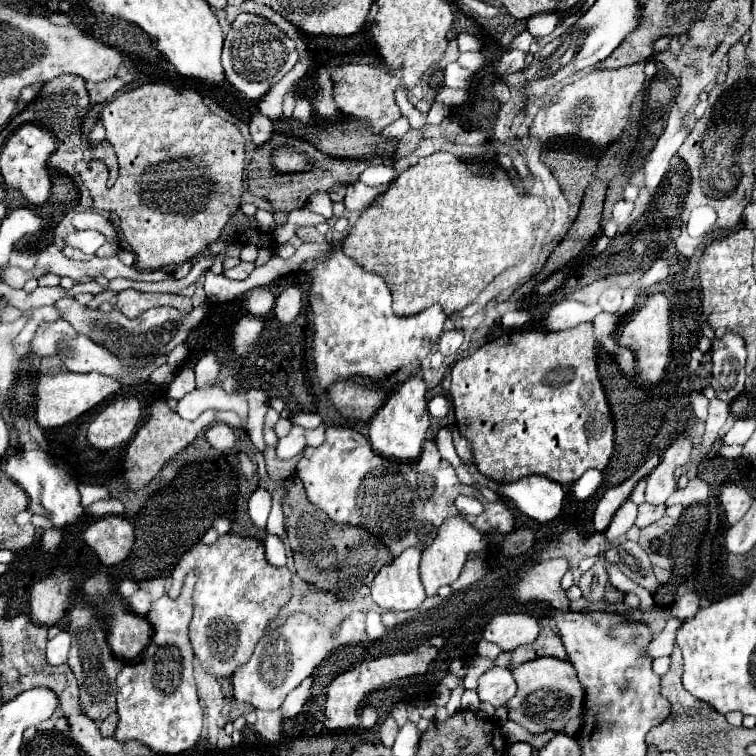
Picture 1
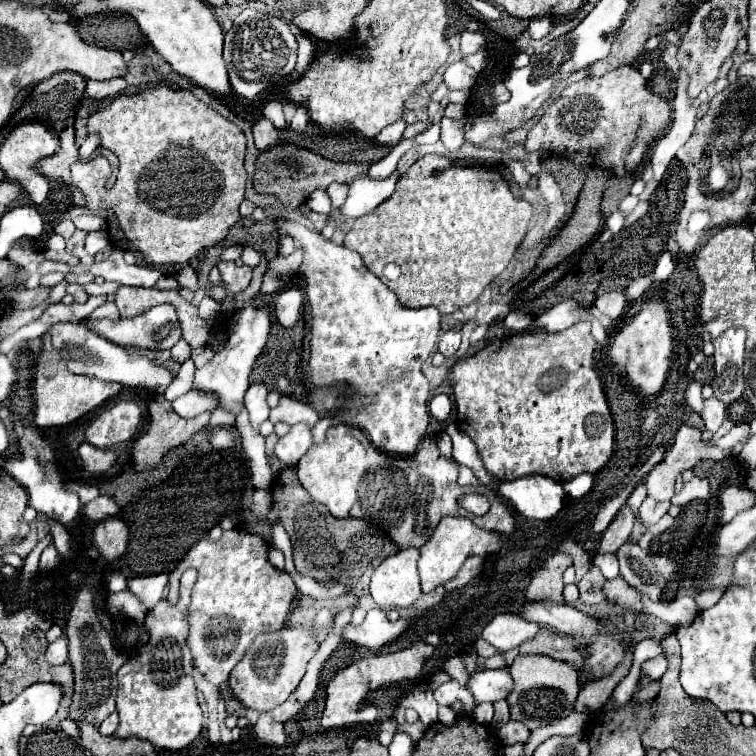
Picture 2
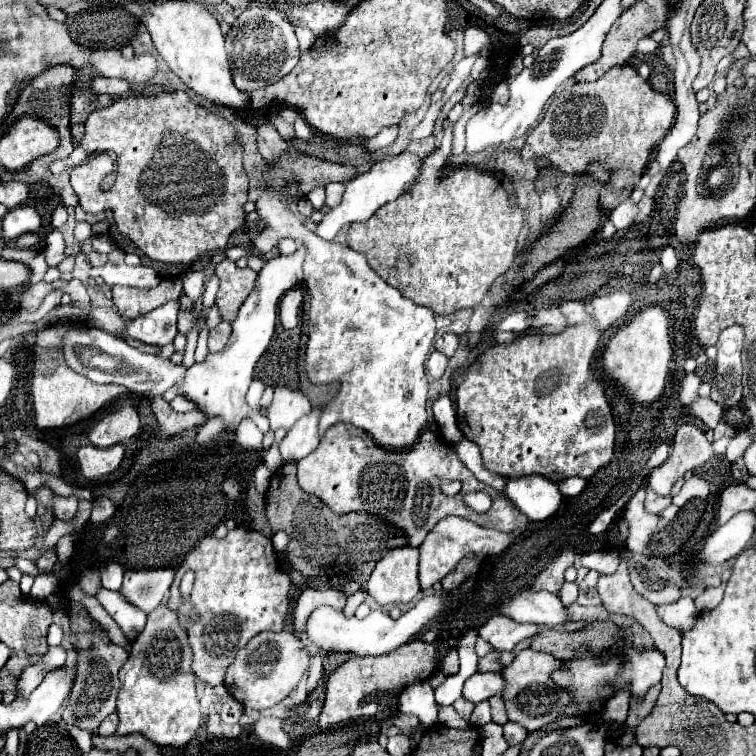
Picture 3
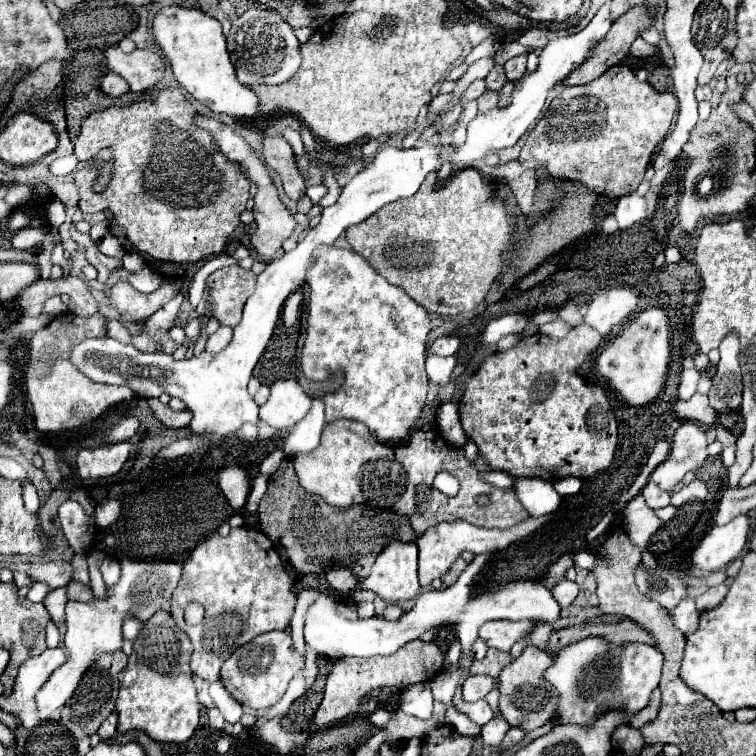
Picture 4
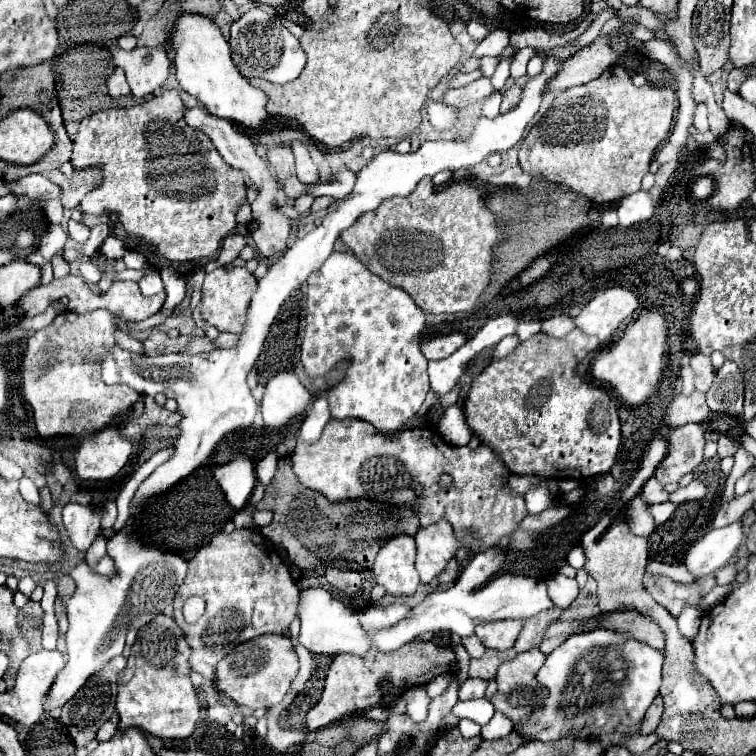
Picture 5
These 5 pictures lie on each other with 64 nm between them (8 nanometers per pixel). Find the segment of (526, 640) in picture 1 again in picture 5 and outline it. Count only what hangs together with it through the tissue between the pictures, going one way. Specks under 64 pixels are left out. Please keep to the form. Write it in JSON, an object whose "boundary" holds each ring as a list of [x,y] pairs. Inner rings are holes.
{"boundary":[[[500,620],[500,622],[488,622],[476,628],[476,636],[482,640],[486,648],[494,650],[510,650],[522,630],[522,620]]]}

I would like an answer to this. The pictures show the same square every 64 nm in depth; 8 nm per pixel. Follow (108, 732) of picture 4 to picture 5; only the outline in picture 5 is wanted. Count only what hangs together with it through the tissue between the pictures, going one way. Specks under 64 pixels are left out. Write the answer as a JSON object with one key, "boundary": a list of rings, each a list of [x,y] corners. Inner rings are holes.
{"boundary":[[[114,714],[114,716],[98,730],[98,736],[96,736],[96,738],[98,738],[100,742],[102,742],[102,740],[110,740],[116,732],[118,732],[118,714]]]}

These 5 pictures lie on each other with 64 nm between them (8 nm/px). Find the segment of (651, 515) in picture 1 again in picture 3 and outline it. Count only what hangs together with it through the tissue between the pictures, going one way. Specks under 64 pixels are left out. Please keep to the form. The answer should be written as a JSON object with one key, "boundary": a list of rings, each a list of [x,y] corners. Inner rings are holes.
{"boundary":[[[648,490],[648,494],[646,494],[646,502],[644,502],[646,512],[660,516],[660,514],[662,514],[662,510],[664,510],[664,508],[668,508],[668,506],[670,506],[670,498],[656,496],[652,490]]]}

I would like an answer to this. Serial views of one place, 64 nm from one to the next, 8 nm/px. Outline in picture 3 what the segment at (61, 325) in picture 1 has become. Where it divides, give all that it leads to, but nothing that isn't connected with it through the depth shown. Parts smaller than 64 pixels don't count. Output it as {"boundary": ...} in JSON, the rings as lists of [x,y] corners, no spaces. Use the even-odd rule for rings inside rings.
{"boundary":[[[300,246],[292,256],[278,256],[274,260],[268,260],[258,274],[256,290],[250,292],[250,296],[240,306],[236,320],[232,322],[232,334],[230,334],[230,340],[224,346],[224,350],[220,350],[216,354],[208,354],[208,358],[204,362],[194,364],[192,368],[176,366],[170,360],[164,360],[154,354],[144,354],[144,352],[128,346],[128,342],[118,340],[116,336],[112,336],[100,328],[86,326],[86,324],[72,326],[66,330],[66,334],[62,338],[62,352],[64,352],[66,364],[74,372],[90,378],[92,382],[104,382],[104,384],[116,382],[116,384],[122,384],[128,390],[138,392],[139,395],[148,398],[162,394],[172,386],[178,386],[180,394],[194,400],[208,418],[220,416],[224,420],[226,430],[236,430],[240,420],[248,417],[265,433],[270,429],[269,421],[264,420],[255,410],[250,410],[244,396],[252,382],[254,366],[272,340],[274,326],[276,326],[278,300],[296,282],[302,280],[302,262],[304,262],[304,246]],[[100,354],[106,356],[108,362],[102,368],[96,368],[94,358]]]}

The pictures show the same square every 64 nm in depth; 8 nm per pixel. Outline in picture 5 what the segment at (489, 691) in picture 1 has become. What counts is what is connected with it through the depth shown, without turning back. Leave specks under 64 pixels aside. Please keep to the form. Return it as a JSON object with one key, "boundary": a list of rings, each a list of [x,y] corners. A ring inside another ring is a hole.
{"boundary":[[[468,678],[468,680],[460,686],[458,698],[460,698],[460,700],[482,698],[482,696],[486,694],[486,686],[488,686],[488,680],[484,680],[484,678]]]}

